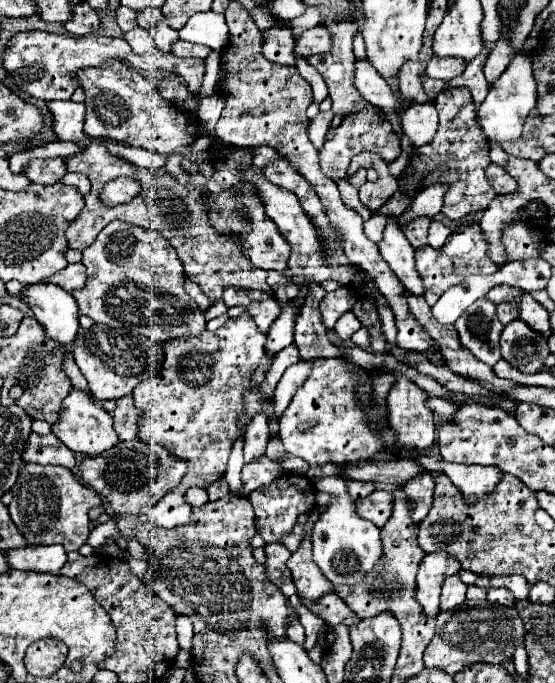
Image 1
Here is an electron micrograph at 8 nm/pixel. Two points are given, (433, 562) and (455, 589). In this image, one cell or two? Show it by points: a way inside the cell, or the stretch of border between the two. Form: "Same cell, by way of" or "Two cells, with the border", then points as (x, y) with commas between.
Two cells, with the border (441, 611), (439, 608), (439, 604), (442, 585), (444, 584), (444, 581), (448, 577), (450, 577), (450, 575), (458, 574)

